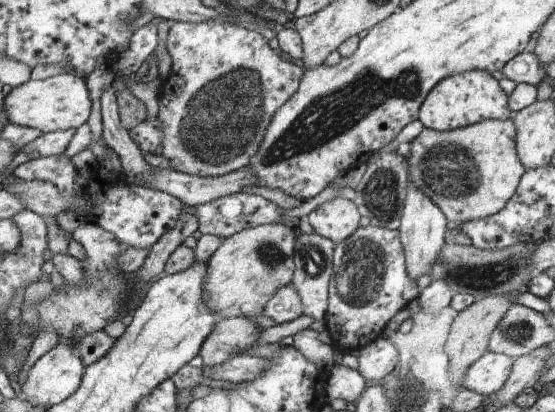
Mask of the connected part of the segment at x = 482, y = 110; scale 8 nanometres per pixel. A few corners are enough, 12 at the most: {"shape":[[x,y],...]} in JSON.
{"shape":[[484,70],[442,79],[419,111],[424,127],[454,131],[513,114]]}

